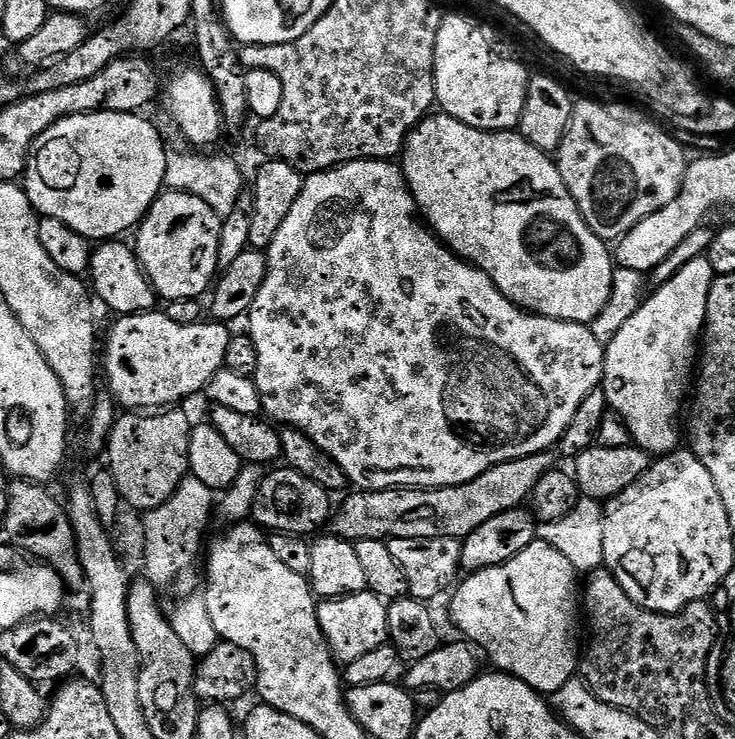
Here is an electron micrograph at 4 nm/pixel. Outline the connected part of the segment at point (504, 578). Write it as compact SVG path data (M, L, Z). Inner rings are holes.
M537 538L533 540L530 546L526 546L526 550L522 550L522 554L510 558L505 564L499 564L493 568L483 568L480 572L465 575L463 579L455 585L454 591L451 593L451 596L453 595L452 620L456 623L457 630L465 636L461 637L463 637L469 645L479 649L481 653L484 651L485 654L496 663L493 665L495 665L499 671L518 678L522 682L526 682L526 686L530 686L535 692L551 694L562 690L562 686L566 686L566 682L573 680L577 675L578 665L582 659L582 644L581 641L580 644L576 641L576 616L578 620L578 580L576 584L576 579L578 579L578 573L575 568L570 566L570 562L566 562L566 558L562 558L562 554L558 554L558 550L554 550L554 546L550 546Z

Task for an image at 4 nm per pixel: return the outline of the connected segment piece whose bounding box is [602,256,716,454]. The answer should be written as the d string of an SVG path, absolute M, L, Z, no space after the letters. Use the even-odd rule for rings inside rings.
M706 256L688 262L686 266L682 266L682 270L678 270L678 274L674 274L670 282L655 289L641 303L634 318L630 318L630 322L626 322L626 326L622 326L622 330L618 330L618 334L614 334L614 338L605 347L602 391L608 399L608 407L623 421L635 447L643 448L649 454L677 451L676 415L680 412L680 403L683 400L685 403L694 380L706 304L715 277L713 267Z

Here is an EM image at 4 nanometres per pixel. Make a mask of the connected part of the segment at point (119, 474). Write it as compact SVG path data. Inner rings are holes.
M128 410L117 415L116 423L112 425L112 433L106 441L106 453L108 452L107 467L114 474L114 480L118 486L120 499L125 505L137 508L140 514L147 514L152 509L162 506L178 490L178 486L184 477L189 475L188 455L190 454L190 438L194 420L191 420L180 410L156 410L151 414L145 414L140 410Z

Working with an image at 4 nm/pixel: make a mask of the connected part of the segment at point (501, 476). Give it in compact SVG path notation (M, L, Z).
M551 451L539 452L533 456L523 456L521 460L511 460L495 464L478 478L465 484L454 484L451 488L387 488L384 492L353 491L353 496L343 497L344 505L334 512L335 535L344 540L397 540L398 538L463 538L469 536L482 522L490 522L498 514L511 508L519 508L531 497L534 486L542 474L553 471Z

